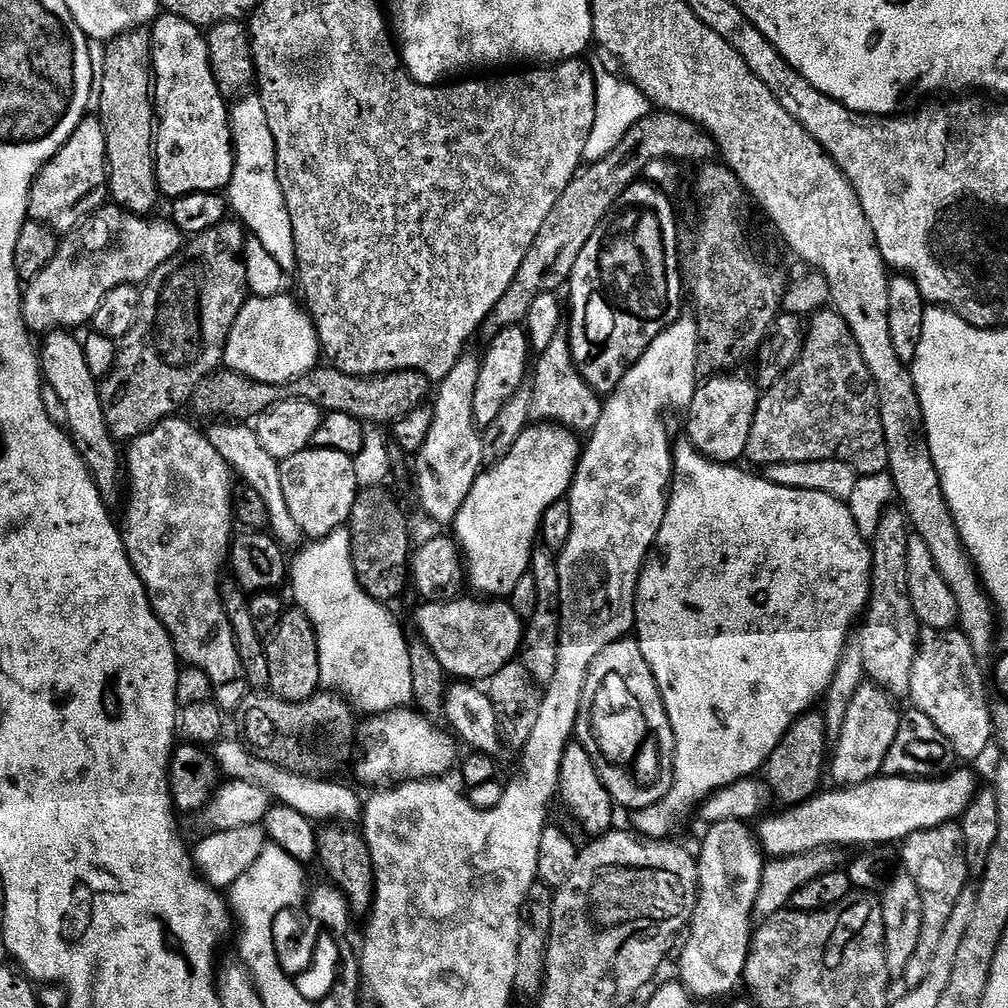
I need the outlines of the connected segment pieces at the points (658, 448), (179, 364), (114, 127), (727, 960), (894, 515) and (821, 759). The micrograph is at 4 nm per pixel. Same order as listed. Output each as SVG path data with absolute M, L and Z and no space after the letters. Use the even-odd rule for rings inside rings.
M632 365L636 372L630 370L632 376L628 373L624 376L624 381L616 387L615 392L611 393L603 401L604 409L598 418L598 426L587 437L586 443L583 445L580 453L580 462L576 465L576 479L572 481L570 495L567 497L568 512L572 515L572 529L568 532L568 541L564 544L564 549L560 552L560 560L555 561L558 570L558 582L560 590L558 593L558 611L560 613L560 641L558 642L558 662L554 670L554 678L547 681L546 691L543 693L540 701L540 711L537 713L534 723L531 725L532 733L528 736L528 741L524 744L524 768L522 774L527 778L528 784L536 784L536 788L540 788L540 800L544 800L544 796L557 795L560 787L560 767L562 766L562 754L566 750L566 746L573 743L574 733L576 730L576 721L580 718L580 703L582 702L582 694L584 687L588 681L588 671L594 662L594 658L604 655L613 644L625 639L633 631L636 622L636 587L640 581L640 573L644 570L644 565L649 559L650 553L653 551L656 543L656 535L664 521L664 511L668 509L668 499L670 497L670 485L674 477L674 452L668 448L668 432L664 429L664 420L660 417L660 412L664 412L667 408L687 409L691 404L696 389L698 387L698 373L696 367L690 368L637 368Z
M223 222L214 226L210 230L197 235L195 238L189 239L184 247L179 249L176 256L170 258L160 269L153 273L152 277L143 285L140 293L140 309L138 310L138 318L134 322L134 326L130 330L130 334L126 334L122 343L119 345L116 353L116 364L110 375L100 384L100 397L102 402L107 406L108 425L112 430L113 436L120 442L131 442L137 436L141 436L144 432L149 432L156 425L161 424L164 420L173 419L177 415L176 412L184 403L191 401L196 395L196 389L199 388L203 380L207 380L213 372L217 371L224 364L224 351L226 350L226 342L230 330L234 326L234 322L238 318L238 314L242 310L244 303L250 298L248 291L248 266L246 263L246 229L239 222Z
M129 30L107 45L104 73L98 76L98 115L104 127L108 151L107 191L114 204L125 212L139 217L155 213L156 203L162 200L160 184L156 181L156 105L154 103L154 73L152 71L152 33L148 30Z
M727 820L707 829L698 851L700 901L692 929L682 944L688 952L683 948L678 952L678 956L688 956L688 960L700 960L700 964L712 960L712 968L720 968L720 980L732 980L738 989L741 983L736 981L736 972L746 972L748 967L748 949L754 935L752 920L766 863L757 833L748 828L751 827L745 821Z
M889 506L882 514L878 524L877 533L870 539L872 549L872 593L868 596L866 617L868 625L864 628L862 641L865 650L866 676L871 683L879 688L885 688L896 698L907 697L910 693L910 678L916 661L916 651L920 648L920 634L922 625L919 618L914 614L914 606L910 602L910 582L906 570L906 558L908 557L908 537L910 525L908 515L903 507Z
M809 710L800 719L793 722L788 733L780 740L780 745L768 755L768 762L762 769L771 795L776 796L784 806L795 806L817 795L821 787L820 775L826 772L826 753L830 748L830 729L825 717L816 710ZM829 736L829 740L828 740ZM824 751L825 756L824 756Z

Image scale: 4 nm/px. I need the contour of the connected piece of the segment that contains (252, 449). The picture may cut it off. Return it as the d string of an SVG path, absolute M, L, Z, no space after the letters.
M216 422L212 429L207 429L206 435L214 450L226 458L226 462L234 469L235 475L245 481L247 487L258 490L266 502L266 510L270 510L270 532L281 544L291 546L302 540L302 533L298 522L294 522L294 514L290 514L290 506L286 504L286 494L282 490L280 464L273 456L266 454L260 444L258 434L248 426L241 426L236 422Z

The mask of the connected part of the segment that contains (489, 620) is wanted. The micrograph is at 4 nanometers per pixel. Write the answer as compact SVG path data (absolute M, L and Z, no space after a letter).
M464 599L421 603L416 612L416 624L424 635L421 636L423 643L430 646L449 677L467 682L487 681L517 659L526 624L503 599Z

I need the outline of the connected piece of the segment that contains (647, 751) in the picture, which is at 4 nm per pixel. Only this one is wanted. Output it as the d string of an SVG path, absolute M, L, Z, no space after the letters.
M628 660L620 669L624 676L628 676L628 680L632 680L632 692L640 692L640 700L644 700L644 708L640 708L640 712L644 712L644 740L640 740L640 744L636 744L636 752L632 752L632 756L620 764L620 792L616 792L616 784L604 784L619 807L622 805L633 812L641 812L660 804L662 798L668 796L675 780L676 736L653 672L644 676L644 668L647 666L648 663L640 664L640 660L636 660L634 665L632 660Z

